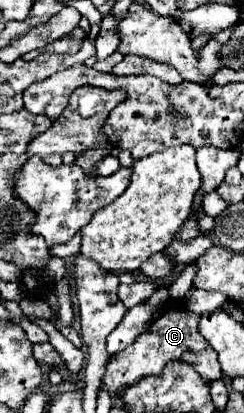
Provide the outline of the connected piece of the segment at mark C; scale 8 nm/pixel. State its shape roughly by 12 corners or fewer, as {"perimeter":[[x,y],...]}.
{"perimeter":[[169,299],[161,317],[111,357],[107,391],[159,375],[171,359],[221,379],[199,317]]}

